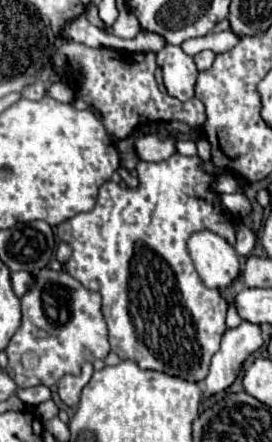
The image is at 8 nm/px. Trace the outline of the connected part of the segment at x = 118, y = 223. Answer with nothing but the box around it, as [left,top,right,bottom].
[58,152,236,384]

